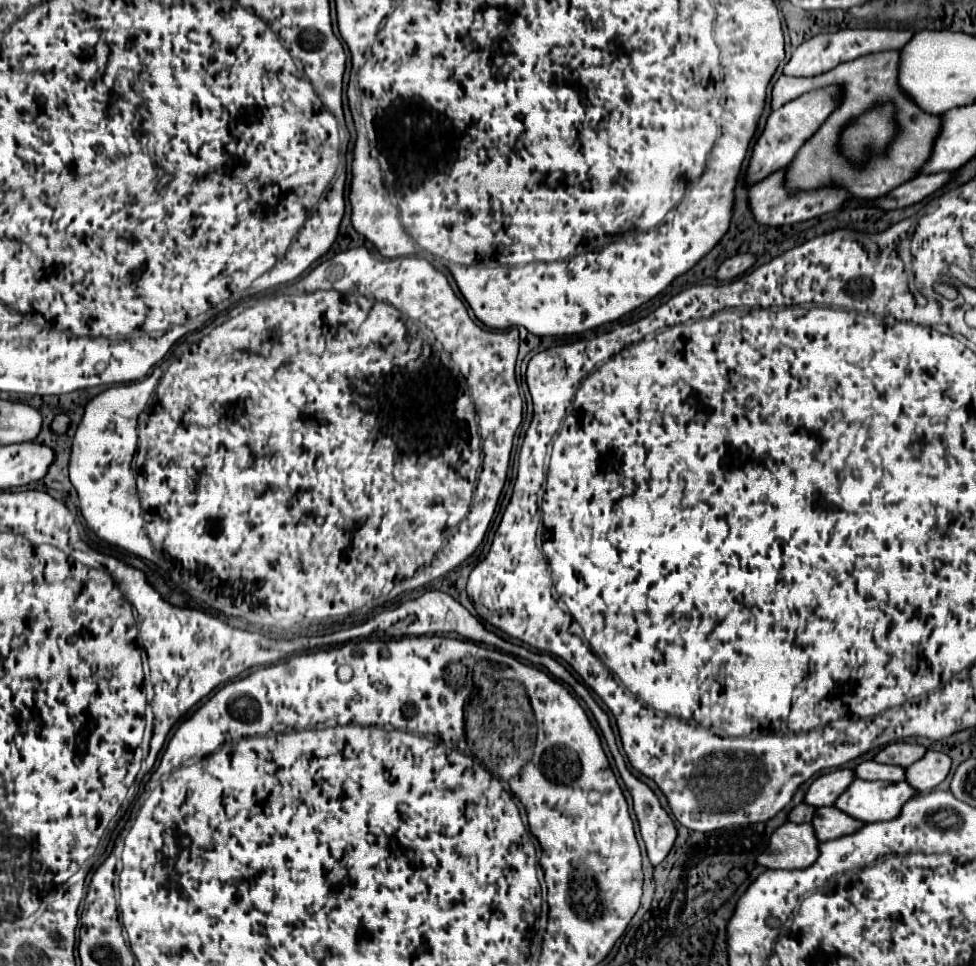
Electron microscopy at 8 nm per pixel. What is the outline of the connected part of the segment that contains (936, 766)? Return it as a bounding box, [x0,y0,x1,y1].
[905,751,951,793]

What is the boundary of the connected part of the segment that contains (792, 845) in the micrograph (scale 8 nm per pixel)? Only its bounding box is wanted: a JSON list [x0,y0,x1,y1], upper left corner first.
[757,823,819,869]

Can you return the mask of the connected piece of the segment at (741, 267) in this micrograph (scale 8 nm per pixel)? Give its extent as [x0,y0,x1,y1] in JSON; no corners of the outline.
[715,255,755,281]

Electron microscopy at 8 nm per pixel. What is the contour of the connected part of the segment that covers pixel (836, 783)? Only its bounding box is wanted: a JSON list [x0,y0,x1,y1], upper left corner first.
[805,769,855,807]

